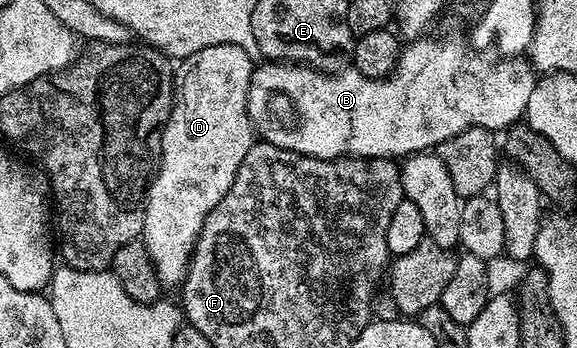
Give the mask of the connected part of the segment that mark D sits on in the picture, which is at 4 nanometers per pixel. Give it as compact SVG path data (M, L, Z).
M234 45L202 47L202 51L194 51L194 55L183 58L174 73L172 110L162 135L160 164L148 186L142 234L146 251L150 251L150 259L164 287L183 286L204 221L208 213L218 207L226 191L230 191L234 175L238 175L238 167L242 167L243 153L250 151L254 143L254 126L246 111L245 98L236 97L232 90L236 85L236 57L238 50Z

